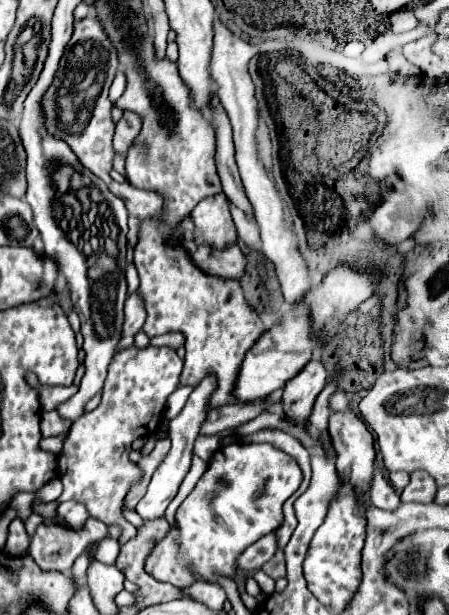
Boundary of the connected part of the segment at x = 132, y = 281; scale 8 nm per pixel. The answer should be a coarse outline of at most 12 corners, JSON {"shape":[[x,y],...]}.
{"shape":[[132,262],[126,268],[127,295],[137,290],[139,277]]}

